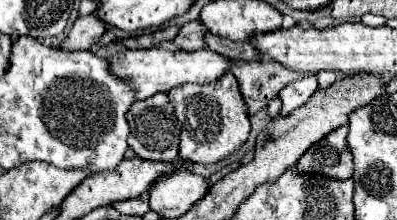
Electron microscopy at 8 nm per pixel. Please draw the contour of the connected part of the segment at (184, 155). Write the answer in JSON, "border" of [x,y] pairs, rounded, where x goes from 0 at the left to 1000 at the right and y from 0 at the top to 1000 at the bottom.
{"border":[[[572,327],[557,364],[516,391],[506,382],[446,391],[426,418],[426,455],[456,564],[451,709],[446,709],[451,736],[542,745],[592,700],[622,645],[632,591],[627,527],[602,418],[602,382],[582,327]]]}

